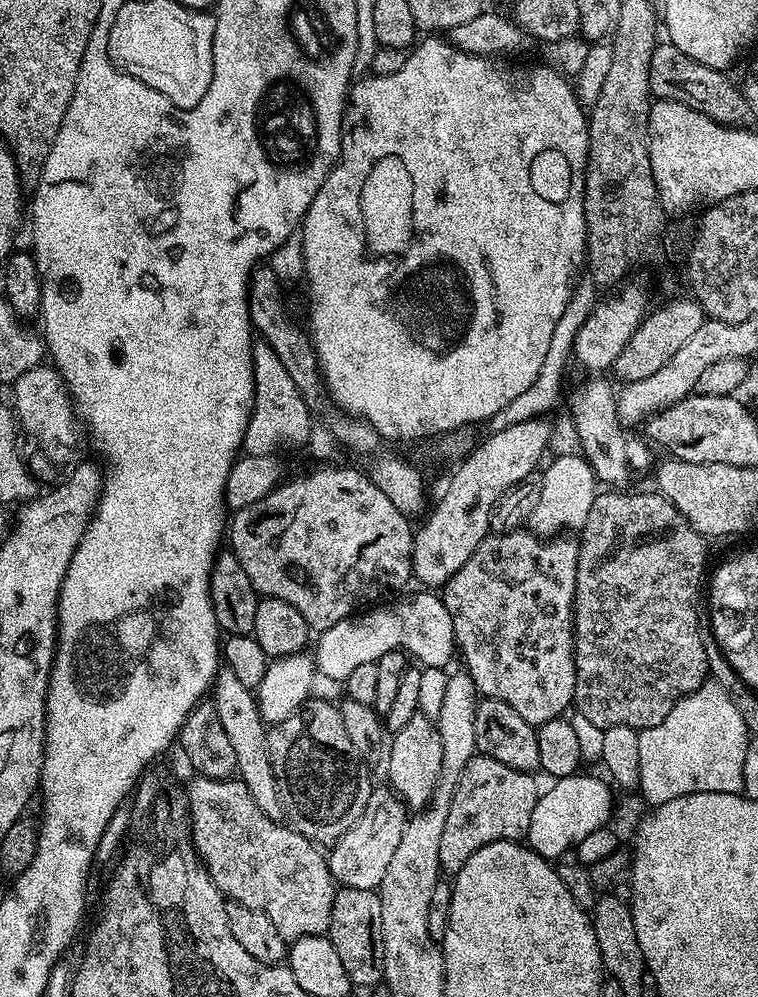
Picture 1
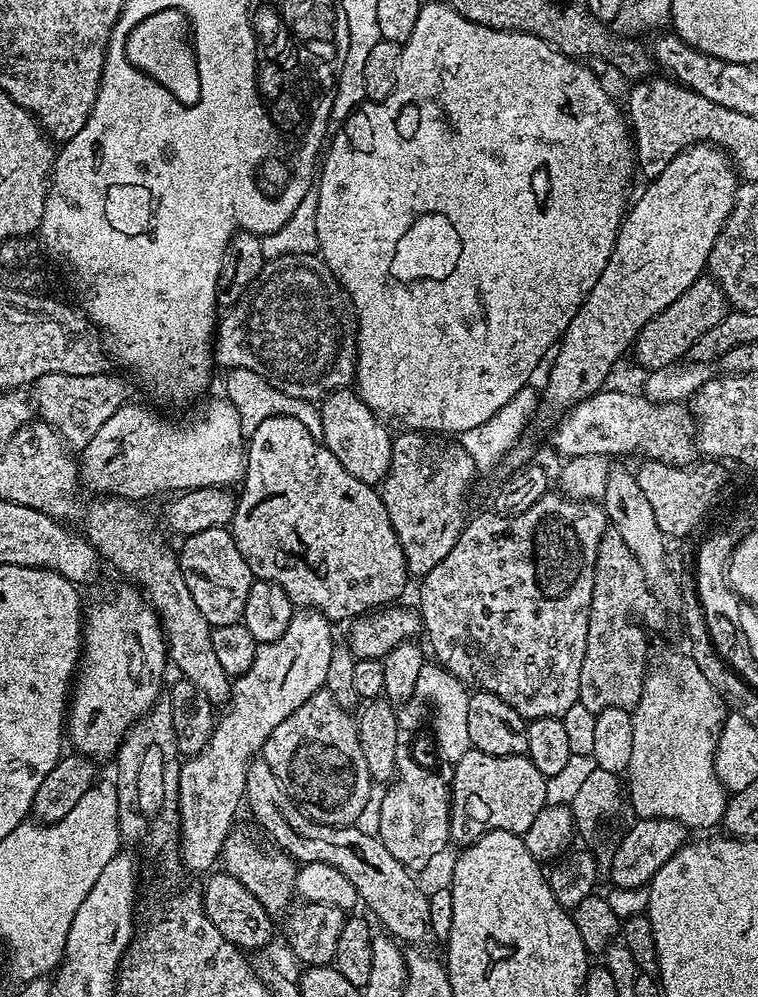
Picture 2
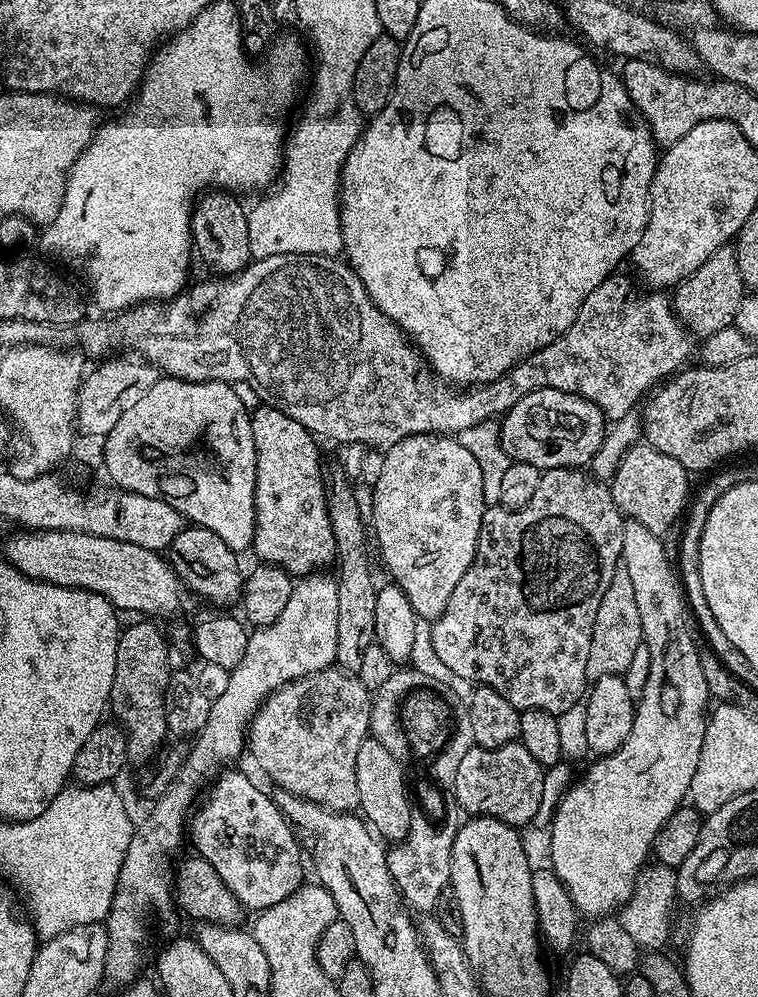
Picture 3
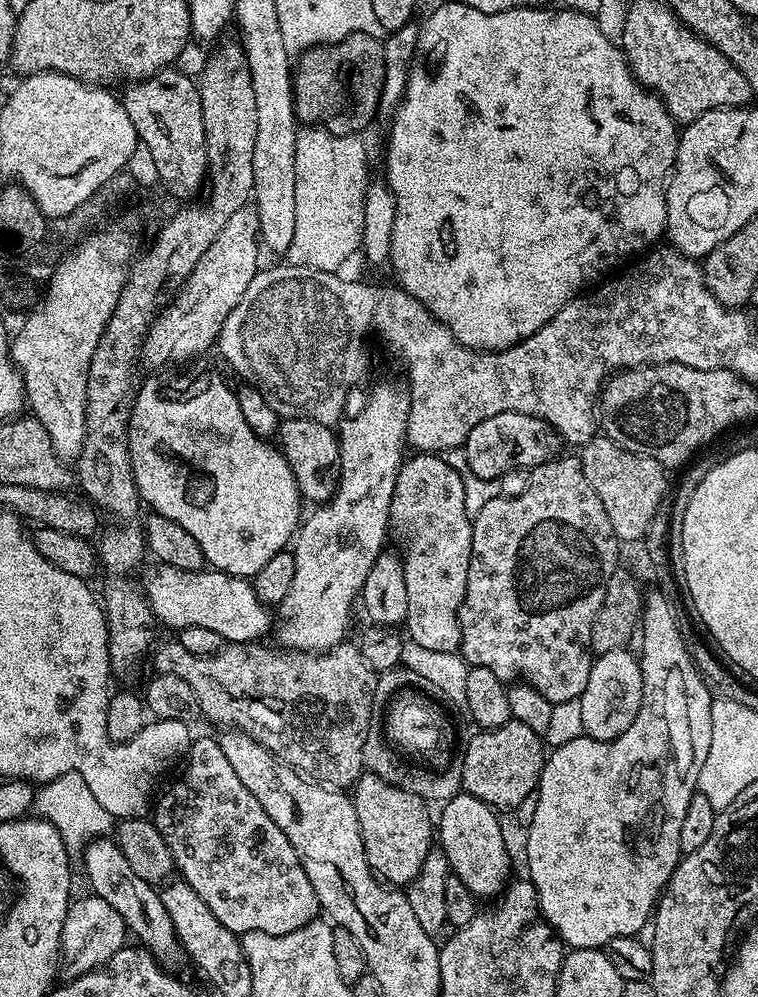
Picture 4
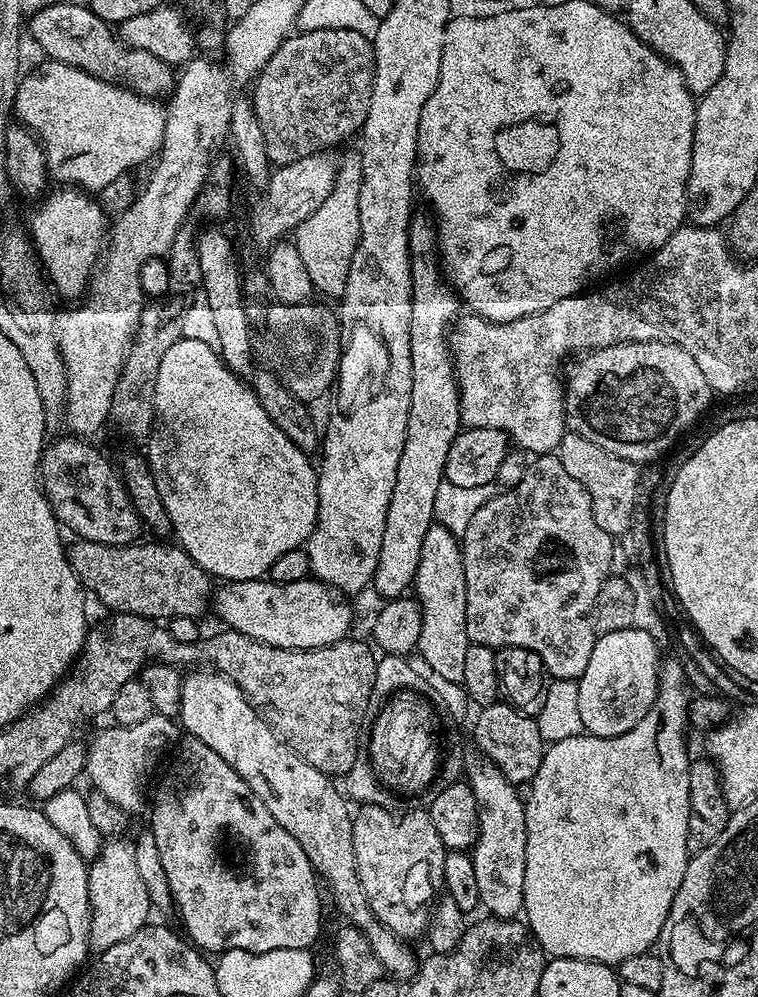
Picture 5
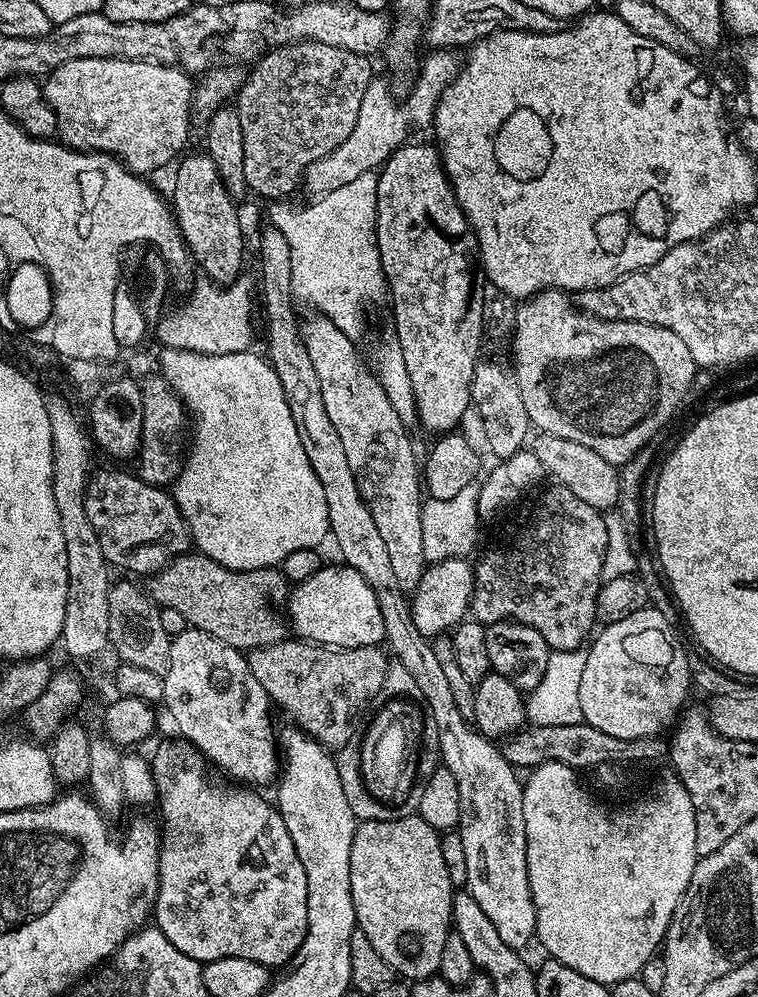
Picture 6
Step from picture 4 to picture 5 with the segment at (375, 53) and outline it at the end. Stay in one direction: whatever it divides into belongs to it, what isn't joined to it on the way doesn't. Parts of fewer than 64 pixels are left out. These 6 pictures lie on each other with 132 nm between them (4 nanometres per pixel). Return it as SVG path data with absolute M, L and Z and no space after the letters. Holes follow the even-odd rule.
M358 28L300 30L274 50L250 93L258 126L266 134L269 164L279 166L327 153L364 127L376 73L372 41L364 35Z

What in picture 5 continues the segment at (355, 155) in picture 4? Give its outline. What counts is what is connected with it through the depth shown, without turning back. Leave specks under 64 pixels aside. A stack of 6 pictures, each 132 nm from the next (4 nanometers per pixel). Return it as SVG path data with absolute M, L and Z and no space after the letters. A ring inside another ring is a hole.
M341 159L336 174L336 185L330 198L326 198L326 202L322 202L322 206L318 206L318 210L314 210L314 214L310 214L310 218L303 220L294 230L296 249L317 293L325 292L332 298L339 298L344 293L346 274L350 270L350 262L354 258L354 250L360 237L358 190L361 186L359 159Z

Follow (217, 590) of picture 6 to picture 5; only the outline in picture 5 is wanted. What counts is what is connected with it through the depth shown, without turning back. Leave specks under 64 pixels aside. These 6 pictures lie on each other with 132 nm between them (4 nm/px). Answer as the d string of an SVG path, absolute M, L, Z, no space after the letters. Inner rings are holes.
M73 539L67 545L68 561L79 578L81 585L89 593L92 592L108 607L109 613L125 612L135 616L145 616L148 620L167 622L176 616L203 617L204 611L209 611L210 601L214 595L214 584L208 573L186 554L184 549L172 542L152 542L156 544L144 545L137 542L127 546L118 544L103 544L89 540Z

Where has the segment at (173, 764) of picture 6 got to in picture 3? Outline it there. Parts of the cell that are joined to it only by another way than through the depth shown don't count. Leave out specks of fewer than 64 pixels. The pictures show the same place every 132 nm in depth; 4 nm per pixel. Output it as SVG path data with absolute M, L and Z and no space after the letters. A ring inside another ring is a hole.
M232 770L221 771L211 781L213 784L212 789L210 789L211 784L207 789L208 797L206 797L206 792L203 799L199 801L198 807L191 813L190 844L192 840L193 846L196 847L193 848L195 855L210 862L210 866L214 866L214 870L218 870L218 878L222 878L222 882L226 882L230 894L234 894L234 898L238 898L241 906L245 910L251 911L253 908L253 913L259 914L265 908L278 906L278 902L290 898L290 894L294 894L300 888L305 879L304 872L300 869L302 844L271 795L267 796L246 773L228 771Z

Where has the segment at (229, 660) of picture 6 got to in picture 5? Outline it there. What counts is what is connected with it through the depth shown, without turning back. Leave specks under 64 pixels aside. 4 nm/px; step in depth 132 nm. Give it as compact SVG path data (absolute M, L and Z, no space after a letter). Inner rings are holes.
M192 670L183 677L183 682L178 717L183 731L198 738L198 742L206 742L206 746L210 746L210 750L214 750L214 754L218 754L218 758L222 758L222 762L226 762L226 766L230 766L234 774L238 774L238 778L242 778L242 782L246 782L246 786L250 786L250 790L254 790L254 794L262 798L262 806L266 806L266 810L274 814L274 822L278 822L278 826L282 826L286 834L294 834L298 846L306 850L306 858L310 858L312 869L322 881L327 895L328 892L332 895L337 910L344 915L343 919L362 930L362 934L366 934L366 942L370 942L374 954L378 954L378 962L382 962L382 966L393 977L411 977L418 967L418 956L412 953L412 948L408 945L411 943L407 939L401 938L392 929L387 928L370 910L360 874L356 871L352 837L353 813L350 808L348 812L350 804L343 791L337 785L336 788L332 785L335 784L333 777L314 770L314 766L307 764L289 744L284 743L276 729L261 715L256 705L248 701L244 691L229 676L223 676L215 670Z

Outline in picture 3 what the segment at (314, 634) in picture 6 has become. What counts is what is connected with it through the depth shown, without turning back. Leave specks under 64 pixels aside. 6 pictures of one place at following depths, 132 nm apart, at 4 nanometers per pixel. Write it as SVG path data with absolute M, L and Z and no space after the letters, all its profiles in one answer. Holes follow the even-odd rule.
M49 528L14 532L7 537L9 540L4 544L3 559L31 580L42 580L45 584L57 584L63 588L81 588L106 598L121 613L140 612L136 614L143 614L148 618L168 616L171 612L178 611L184 604L186 589L176 577L172 565L159 552L142 550L142 546L134 546L134 542L122 542L105 536L91 536L85 532L63 532Z

